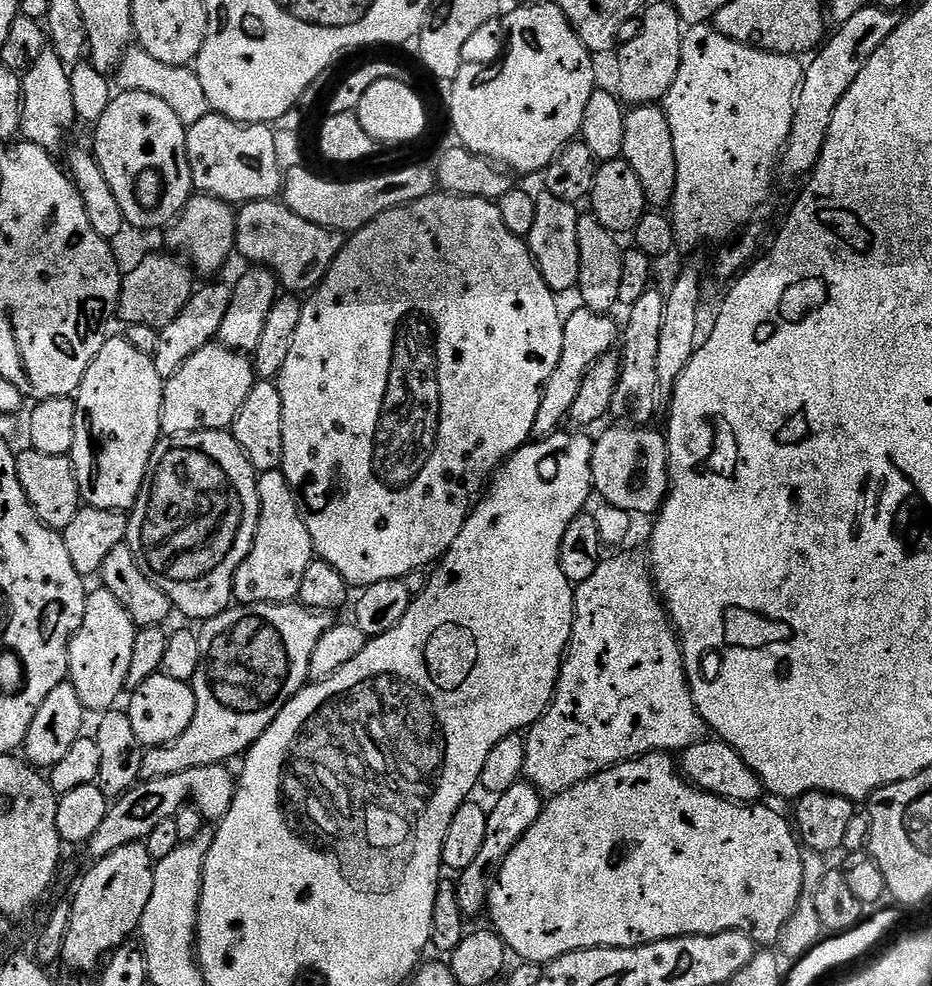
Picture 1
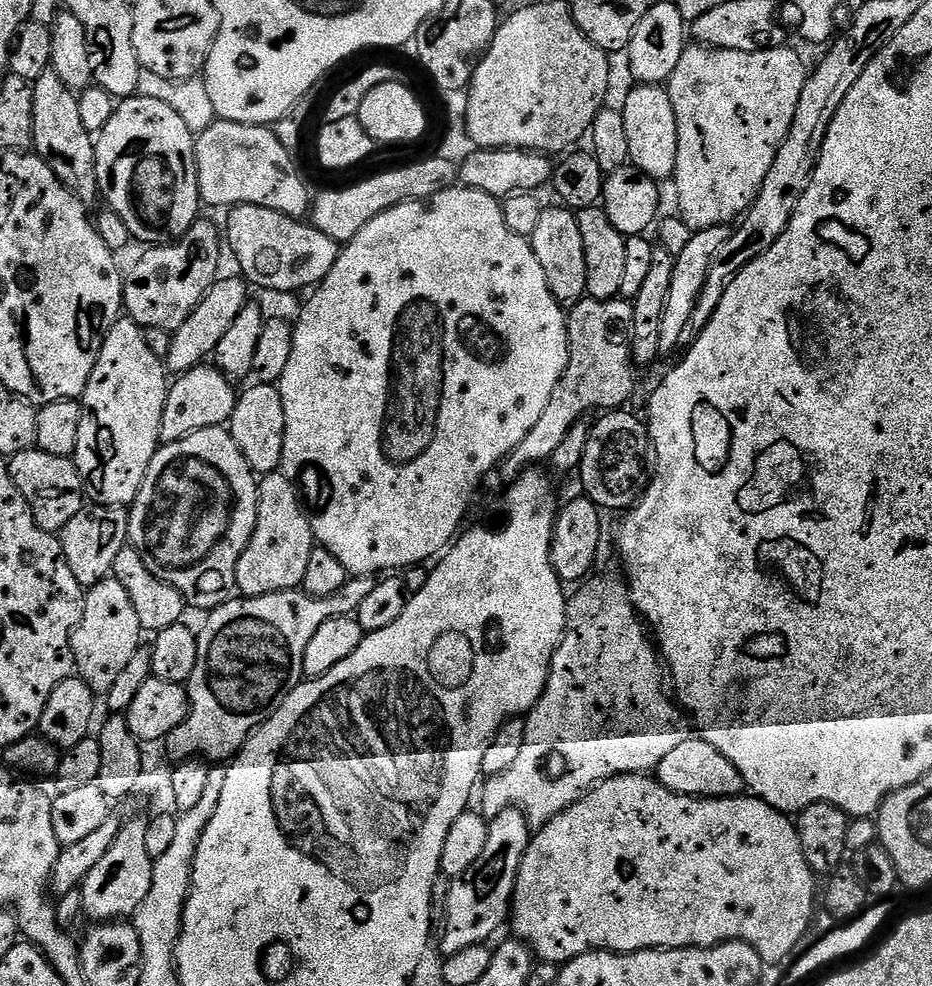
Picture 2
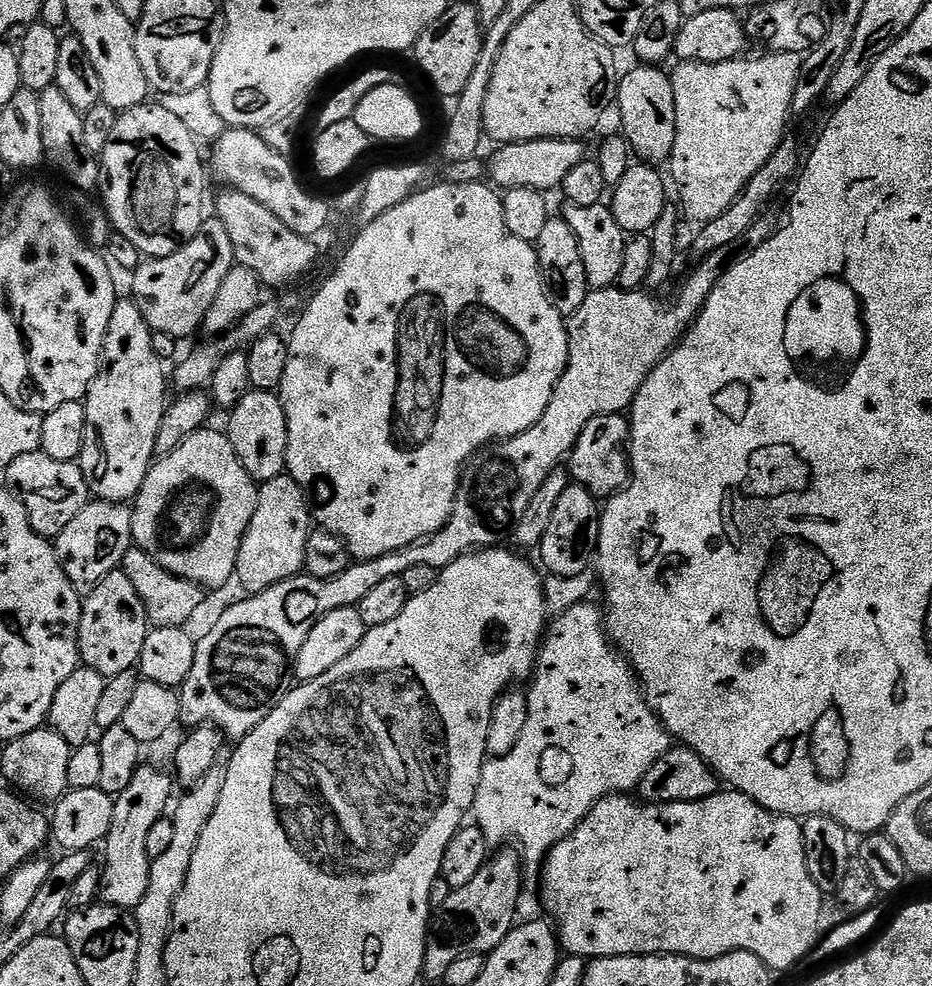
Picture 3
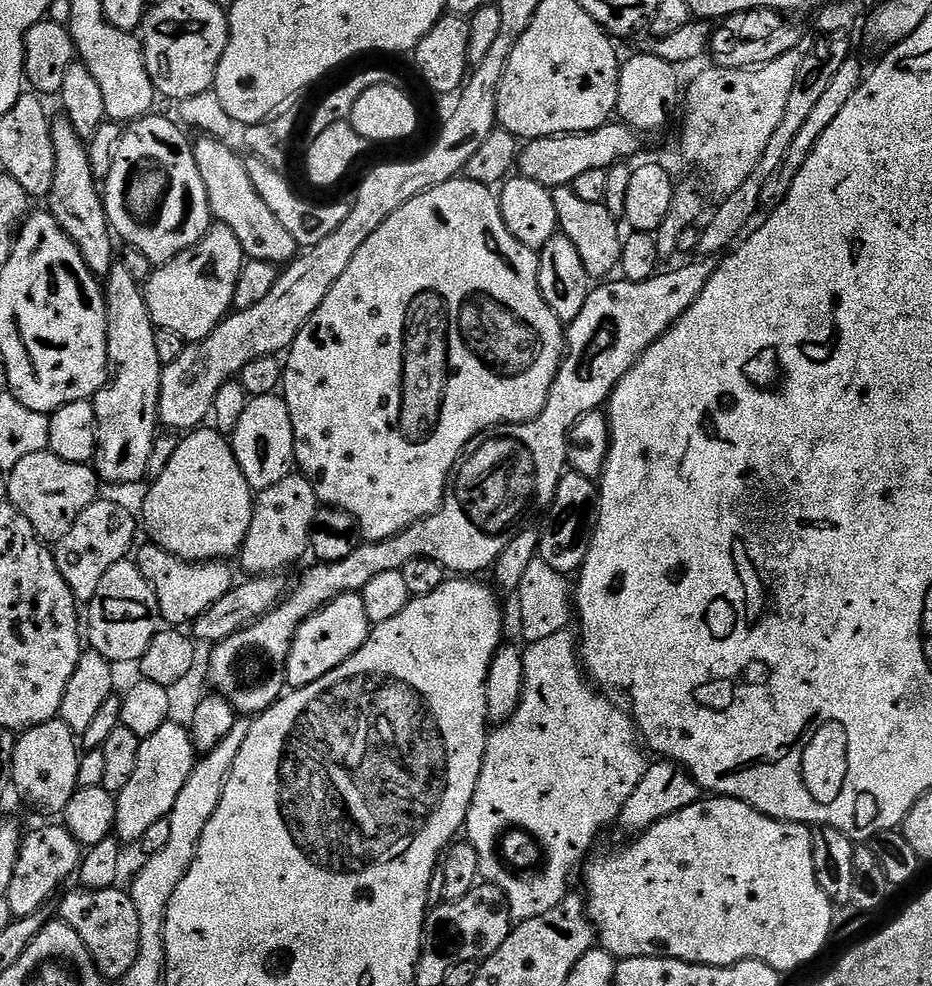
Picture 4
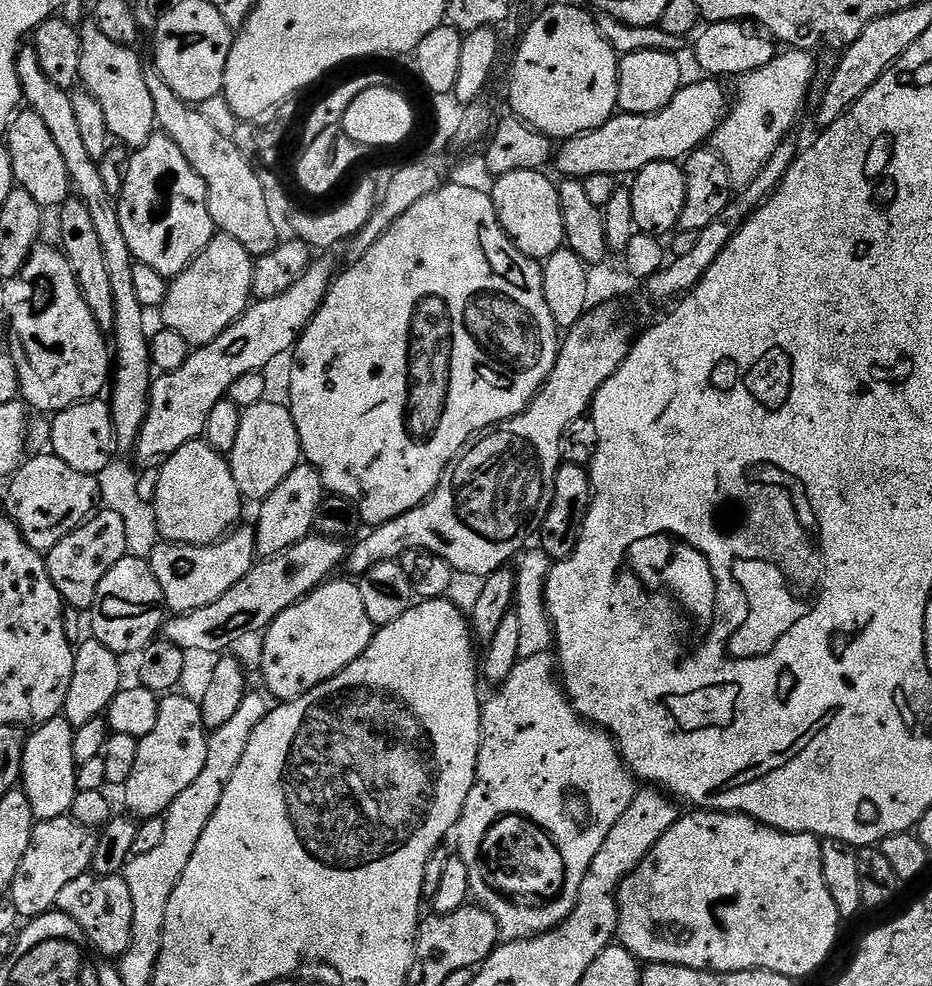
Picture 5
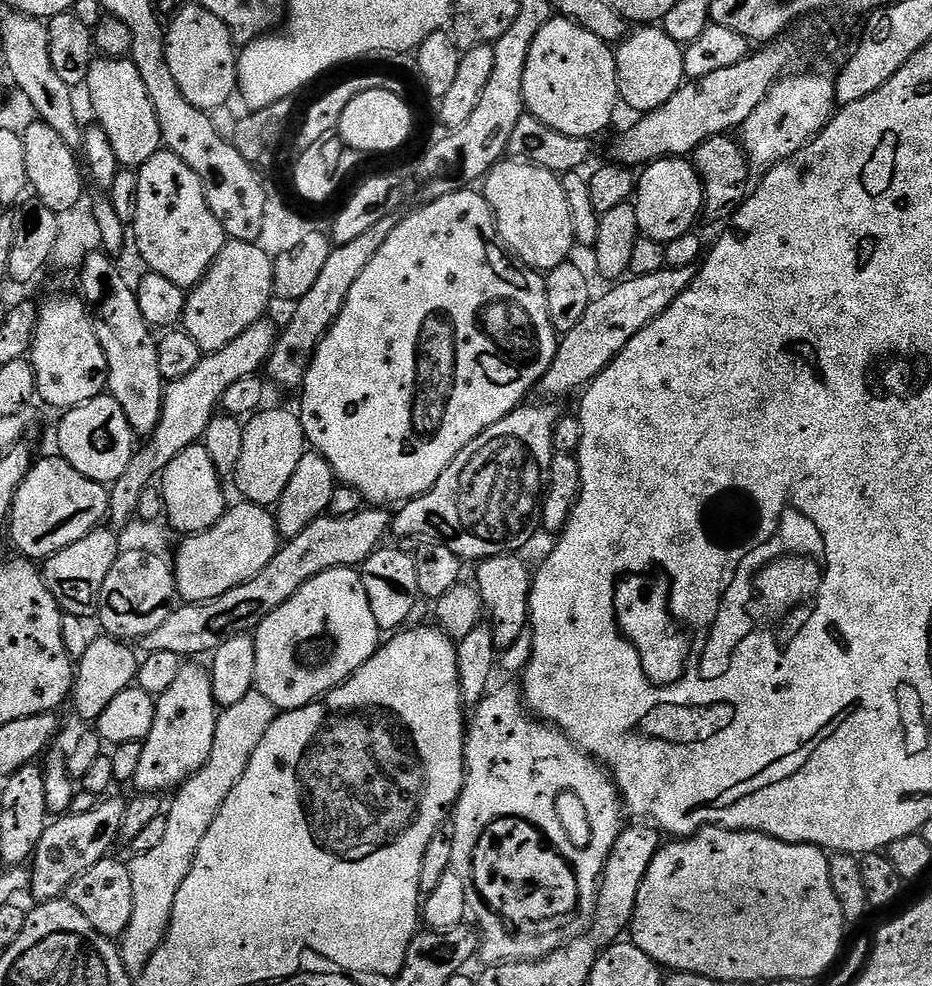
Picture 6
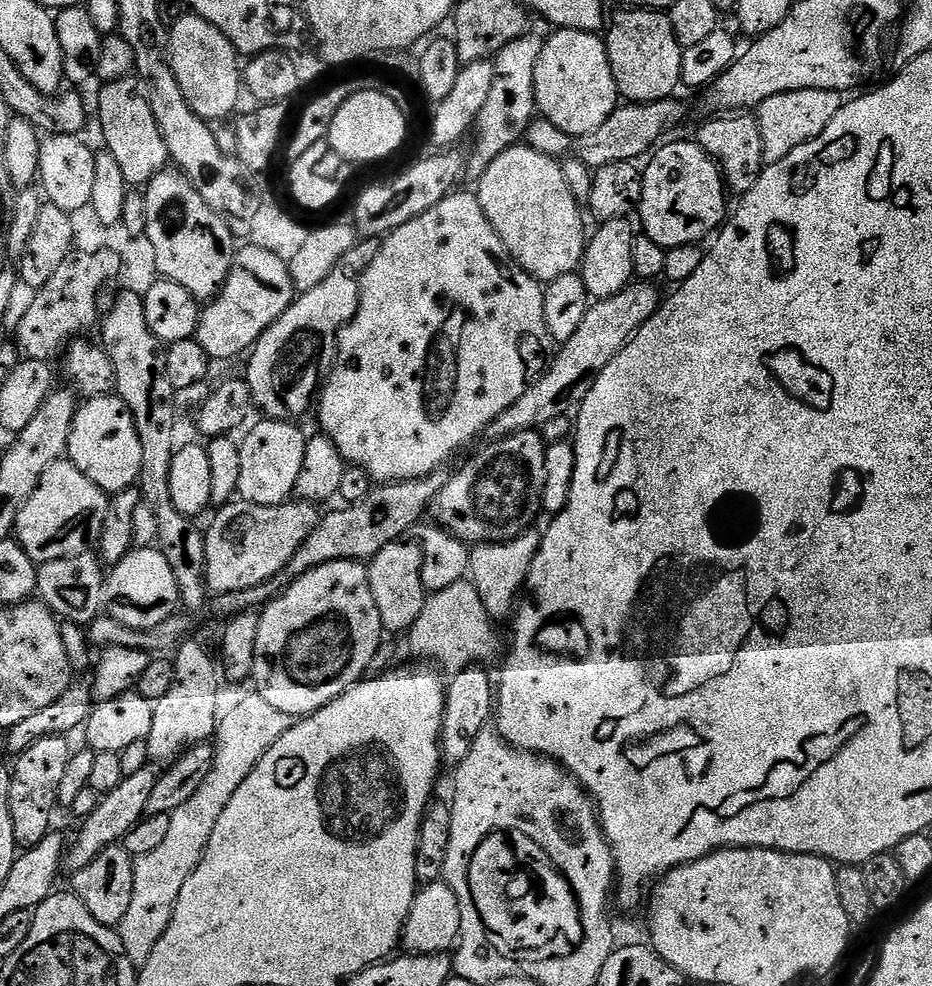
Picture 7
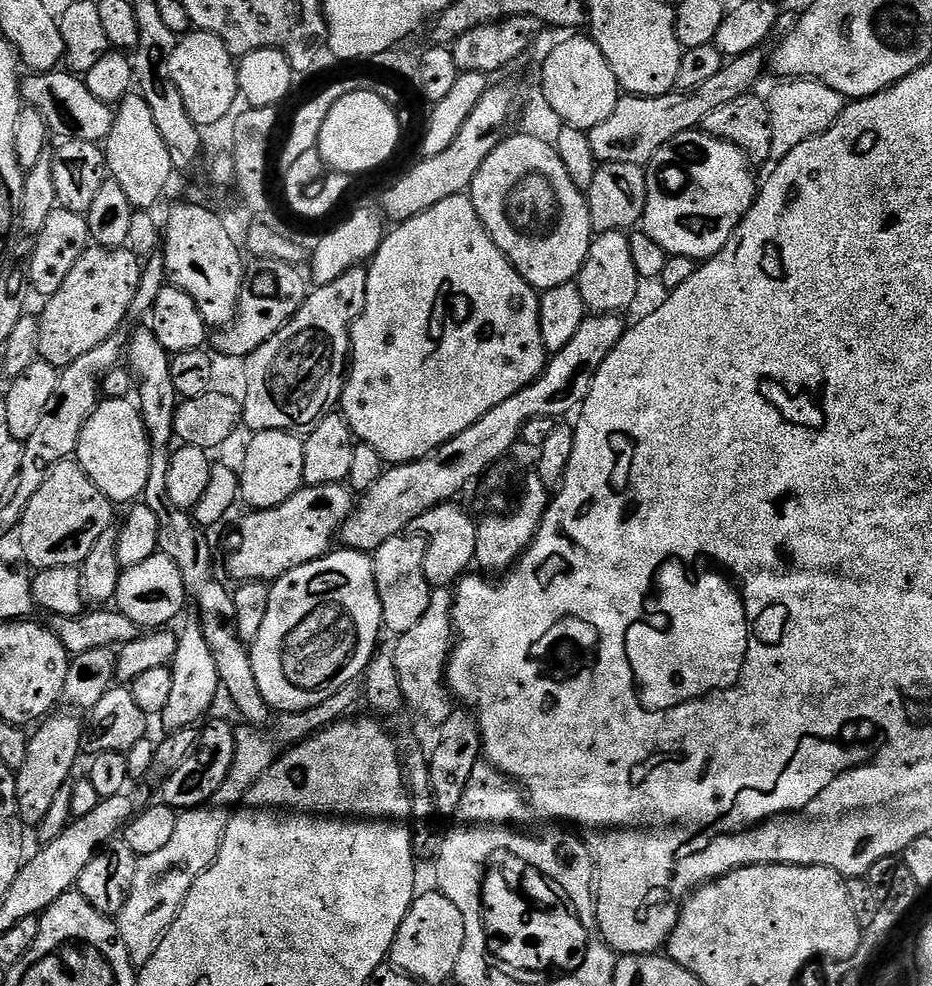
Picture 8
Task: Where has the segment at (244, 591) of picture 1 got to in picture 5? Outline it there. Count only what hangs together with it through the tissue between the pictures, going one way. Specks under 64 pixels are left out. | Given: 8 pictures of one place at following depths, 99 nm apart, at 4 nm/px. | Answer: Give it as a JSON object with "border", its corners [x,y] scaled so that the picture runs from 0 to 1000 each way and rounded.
{"border":[[[323,469],[319,475],[311,477],[307,486],[298,492],[298,497],[294,497],[294,501],[290,501],[278,512],[279,524],[273,528],[276,561],[283,566],[297,564],[336,543],[339,522],[343,520],[349,505],[350,496],[339,475],[329,469]]]}

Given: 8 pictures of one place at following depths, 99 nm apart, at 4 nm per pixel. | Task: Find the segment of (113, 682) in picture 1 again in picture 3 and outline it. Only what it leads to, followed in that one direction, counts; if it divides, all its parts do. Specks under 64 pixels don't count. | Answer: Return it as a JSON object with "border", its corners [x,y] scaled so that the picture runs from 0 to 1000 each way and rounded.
{"border":[[[132,578],[114,582],[109,590],[93,601],[86,619],[86,667],[89,676],[105,680],[114,688],[143,681],[150,672],[152,651],[161,639],[157,615],[148,606],[148,598]]]}

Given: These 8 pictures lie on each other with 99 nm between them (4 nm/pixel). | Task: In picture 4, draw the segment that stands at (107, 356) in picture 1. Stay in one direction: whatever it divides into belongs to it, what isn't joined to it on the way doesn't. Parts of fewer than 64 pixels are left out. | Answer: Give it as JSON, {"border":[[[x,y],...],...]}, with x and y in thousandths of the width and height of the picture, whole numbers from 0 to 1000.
{"border":[[[131,266],[120,269],[111,285],[112,305],[116,311],[116,368],[118,380],[115,389],[103,399],[99,406],[103,421],[103,461],[101,474],[103,482],[116,491],[142,491],[145,487],[153,488],[157,484],[157,469],[167,453],[170,445],[170,408],[172,407],[172,379],[174,370],[170,363],[167,338],[163,328],[151,285],[137,277]]]}

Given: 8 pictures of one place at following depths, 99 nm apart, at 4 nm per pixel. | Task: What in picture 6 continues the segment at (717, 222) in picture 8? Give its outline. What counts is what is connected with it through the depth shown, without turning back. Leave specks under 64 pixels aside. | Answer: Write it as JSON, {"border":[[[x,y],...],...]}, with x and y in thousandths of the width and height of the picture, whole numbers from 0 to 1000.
{"border":[[[716,158],[712,162],[702,162],[686,175],[680,196],[680,210],[685,217],[685,229],[690,242],[707,247],[717,247],[723,241],[732,241],[744,234],[747,222],[752,222],[755,212],[755,187],[751,183],[741,161]]]}

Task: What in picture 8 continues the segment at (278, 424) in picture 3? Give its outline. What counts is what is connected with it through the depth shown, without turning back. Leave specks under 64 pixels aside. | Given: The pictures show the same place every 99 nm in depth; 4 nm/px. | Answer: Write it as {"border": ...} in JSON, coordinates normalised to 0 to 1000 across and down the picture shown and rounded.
{"border":[[[285,436],[276,438],[269,443],[266,455],[262,458],[262,468],[255,471],[258,480],[258,507],[266,510],[270,517],[293,515],[303,509],[307,509],[321,495],[327,494],[324,481],[324,469],[326,468],[326,446],[319,439],[304,438],[303,436]]]}

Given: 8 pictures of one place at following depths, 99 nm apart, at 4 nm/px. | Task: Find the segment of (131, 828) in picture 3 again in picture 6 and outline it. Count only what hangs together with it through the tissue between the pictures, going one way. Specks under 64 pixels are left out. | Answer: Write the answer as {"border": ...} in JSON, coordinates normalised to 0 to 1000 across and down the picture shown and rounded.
{"border":[[[198,671],[191,680],[191,688],[178,704],[166,707],[165,736],[153,751],[152,770],[144,799],[150,805],[183,804],[205,789],[225,769],[225,757],[230,757],[230,740],[234,715],[226,702],[226,684],[215,671]]]}

